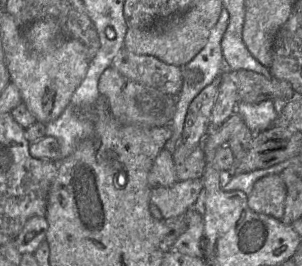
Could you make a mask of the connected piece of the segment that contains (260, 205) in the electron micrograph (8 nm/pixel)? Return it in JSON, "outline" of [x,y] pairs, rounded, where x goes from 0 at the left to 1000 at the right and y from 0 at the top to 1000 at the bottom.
{"outline":[[[927,654],[858,673],[821,733],[825,782],[854,801],[927,827],[940,801],[947,699]]]}

